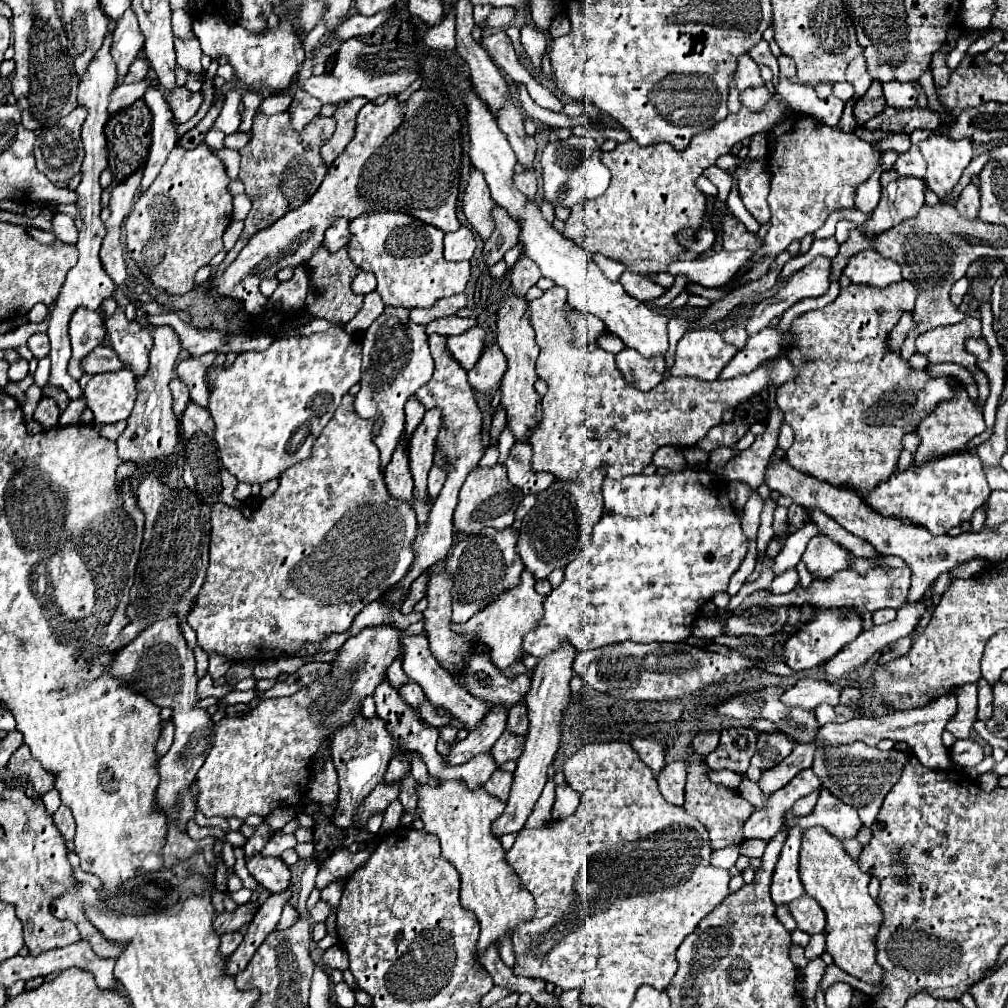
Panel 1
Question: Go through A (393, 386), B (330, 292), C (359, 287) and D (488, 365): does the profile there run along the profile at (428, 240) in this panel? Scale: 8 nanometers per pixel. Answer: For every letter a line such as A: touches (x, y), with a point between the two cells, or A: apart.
A: touches (397, 306)
B: touches (350, 258)
C: touches (371, 273)
D: apart

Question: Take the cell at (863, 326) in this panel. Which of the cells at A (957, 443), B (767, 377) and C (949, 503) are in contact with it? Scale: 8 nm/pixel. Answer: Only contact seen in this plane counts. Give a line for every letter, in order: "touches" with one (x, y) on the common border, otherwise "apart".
A: touches (935, 406)
B: touches (797, 371)
C: touches (879, 484)

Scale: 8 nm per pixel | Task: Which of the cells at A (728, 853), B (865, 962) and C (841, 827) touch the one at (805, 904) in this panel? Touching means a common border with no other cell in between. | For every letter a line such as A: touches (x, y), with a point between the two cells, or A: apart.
A: apart
B: touches (821, 907)
C: apart

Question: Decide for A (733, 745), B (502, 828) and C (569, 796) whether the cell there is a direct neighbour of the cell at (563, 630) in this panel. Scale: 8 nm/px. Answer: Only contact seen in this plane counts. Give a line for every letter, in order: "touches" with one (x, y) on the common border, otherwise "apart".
A: apart
B: touches (559, 646)
C: apart

